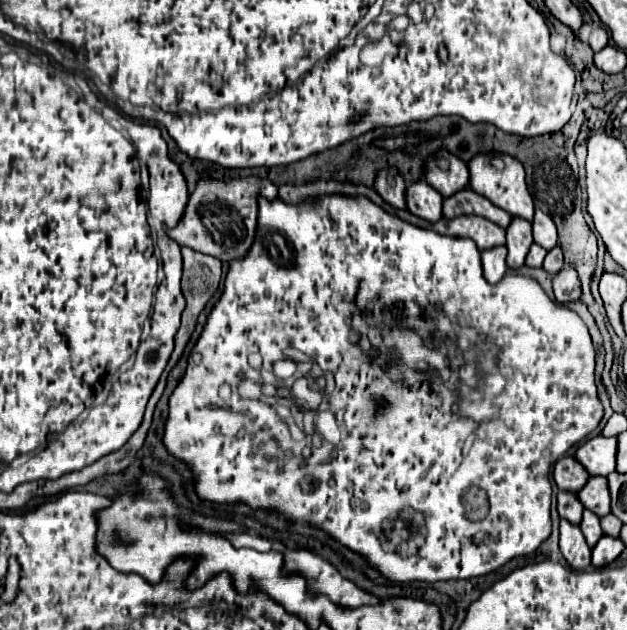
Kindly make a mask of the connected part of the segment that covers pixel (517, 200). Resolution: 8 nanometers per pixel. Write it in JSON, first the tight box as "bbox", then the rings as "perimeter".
{"bbox":[468,155,534,221],"perimeter":[[[476,155],[470,163],[468,163],[468,169],[470,169],[470,187],[484,195],[486,199],[490,199],[494,205],[498,205],[500,209],[504,209],[506,213],[510,213],[512,217],[522,217],[526,221],[532,221],[534,217],[534,201],[532,201],[532,195],[528,191],[528,185],[526,185],[526,173],[524,173],[524,167],[518,159],[514,157],[504,157],[504,163],[506,167],[502,171],[494,169],[488,161],[488,157],[484,155]]]}

